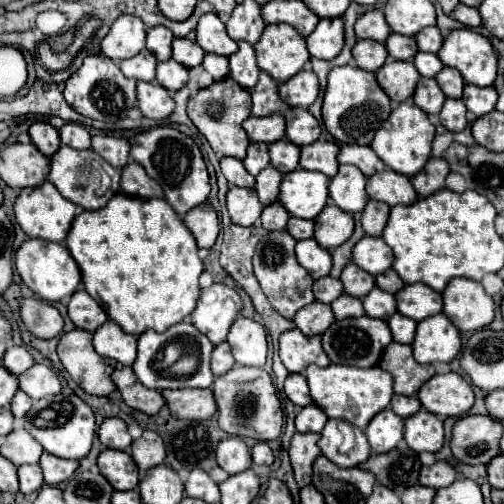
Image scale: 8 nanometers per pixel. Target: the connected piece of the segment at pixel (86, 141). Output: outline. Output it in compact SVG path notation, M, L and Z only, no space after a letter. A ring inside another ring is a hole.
M64 123L60 127L60 139L72 149L90 149L90 133L78 123Z

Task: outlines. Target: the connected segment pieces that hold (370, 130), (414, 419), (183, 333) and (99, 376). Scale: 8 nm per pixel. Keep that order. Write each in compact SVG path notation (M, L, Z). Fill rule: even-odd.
M352 65L334 67L328 73L328 85L326 85L324 103L322 103L322 121L328 133L340 143L370 145L376 129L388 119L390 111L392 111L390 99L376 83L374 73L368 73Z
M420 409L418 413L414 413L412 417L406 419L404 441L416 453L420 453L420 451L436 453L436 451L440 451L440 447L444 443L444 425L434 413Z
M182 321L182 323L178 323L178 325L172 325L172 327L166 329L164 333L156 333L156 331L146 331L146 333L142 333L142 335L138 337L138 357L136 357L134 365L132 365L132 369L134 369L136 377L138 377L146 387L158 389L158 391L162 391L162 389L182 389L182 387L210 387L212 381L214 381L214 375L212 375L212 371L210 371L210 353L212 353L212 349L214 349L214 345L208 341L206 335L202 335L192 323ZM172 341L176 341L176 343L182 345L182 355L180 355L174 363L168 363L168 355L166 355L166 353L168 353L168 345L170 345Z
M74 329L64 333L58 343L58 357L74 383L90 395L110 395L116 385L110 375L116 367L114 359L102 357L92 347L92 333Z

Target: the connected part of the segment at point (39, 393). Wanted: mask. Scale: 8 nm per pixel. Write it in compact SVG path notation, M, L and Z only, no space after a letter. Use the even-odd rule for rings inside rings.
M32 365L30 371L18 375L20 389L28 393L32 399L42 399L46 395L60 393L60 381L52 369L46 365Z

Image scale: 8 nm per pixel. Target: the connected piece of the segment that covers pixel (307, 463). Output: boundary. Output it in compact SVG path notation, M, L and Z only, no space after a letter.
M294 433L292 441L290 441L288 455L292 461L296 483L300 487L310 485L310 481L312 481L312 463L320 455L318 439L320 439L318 433Z

